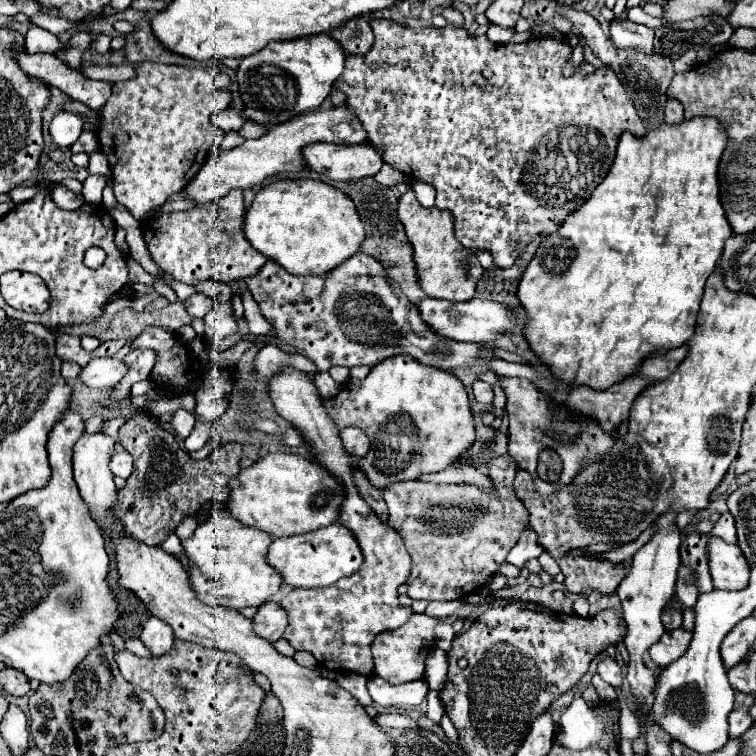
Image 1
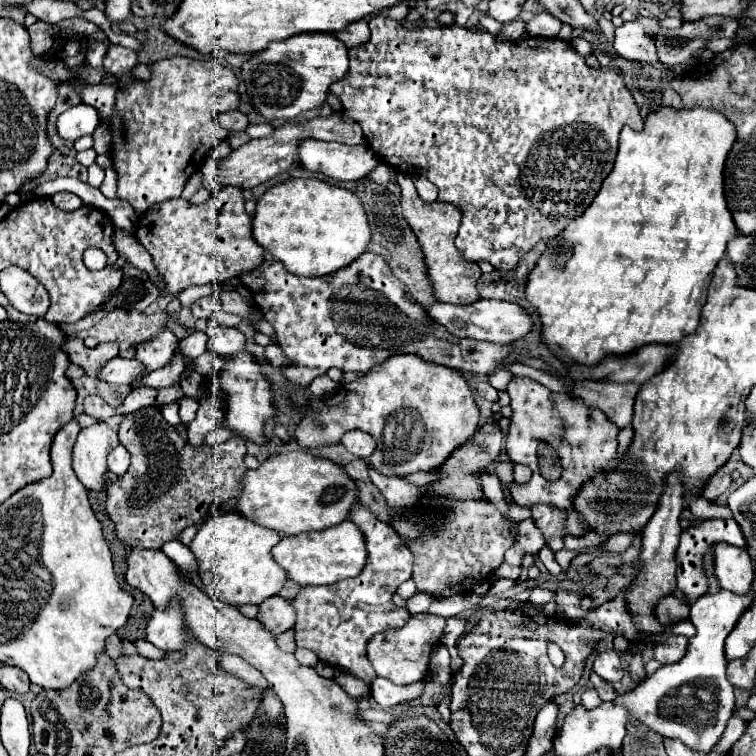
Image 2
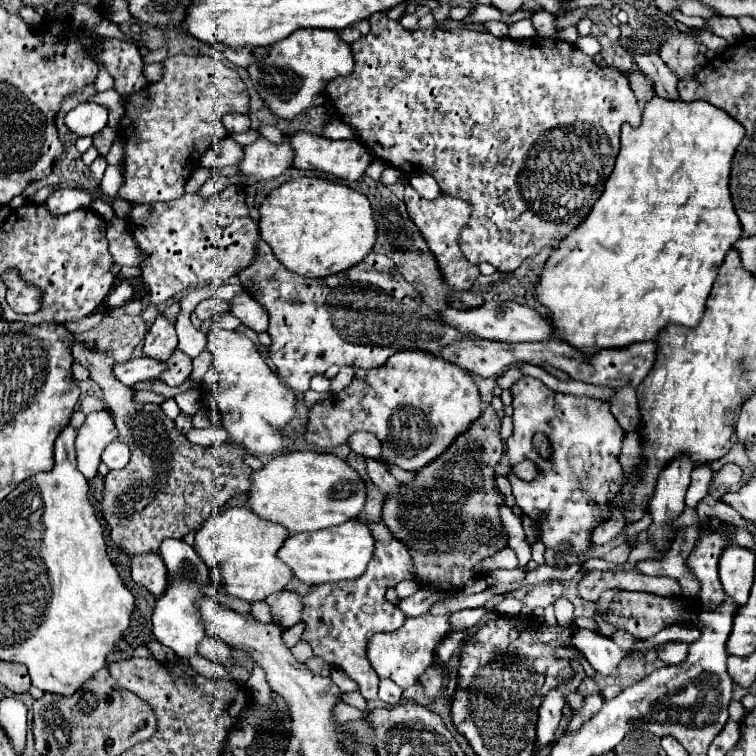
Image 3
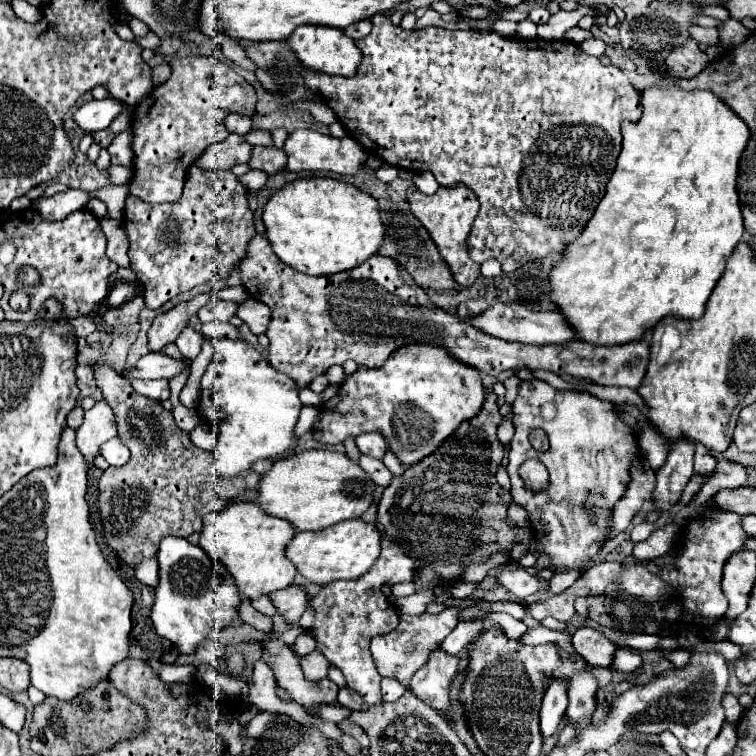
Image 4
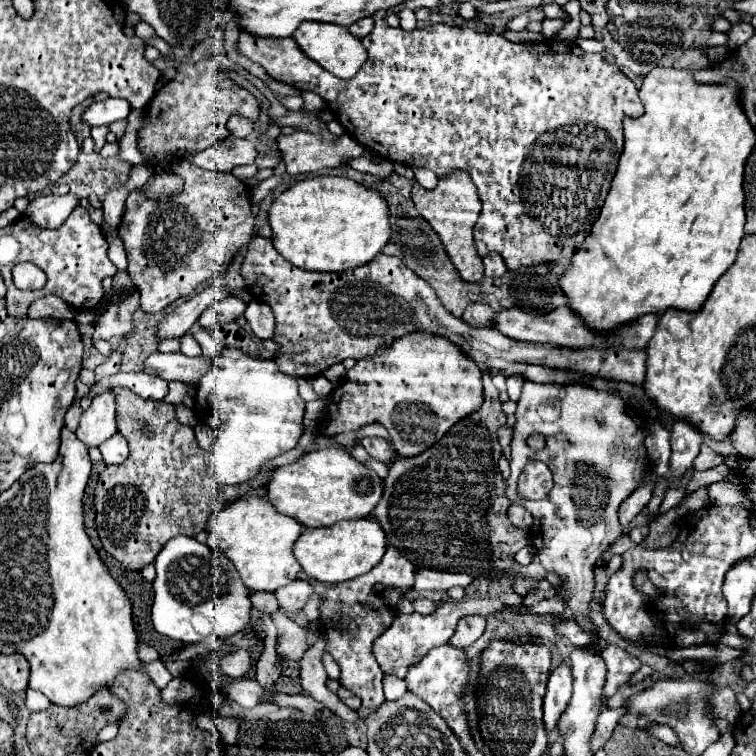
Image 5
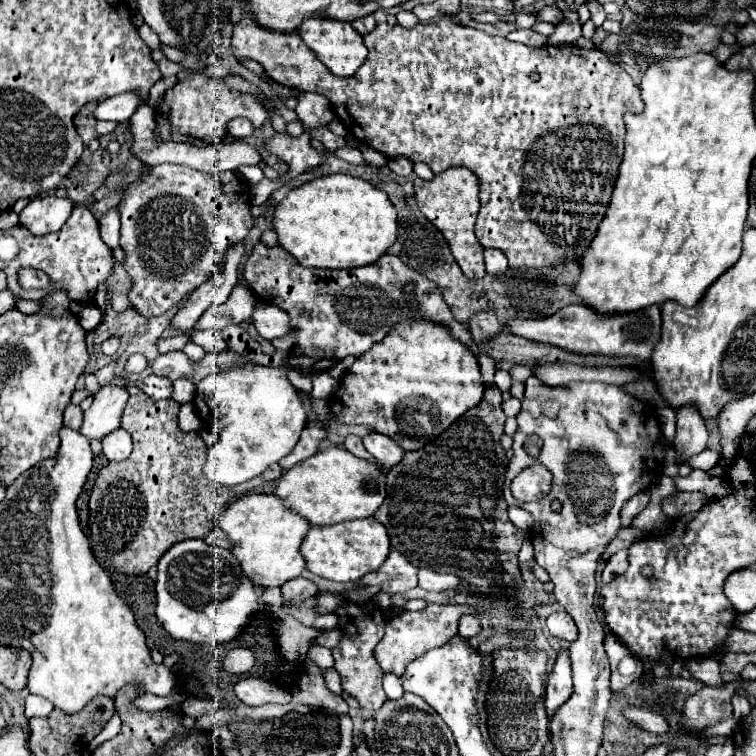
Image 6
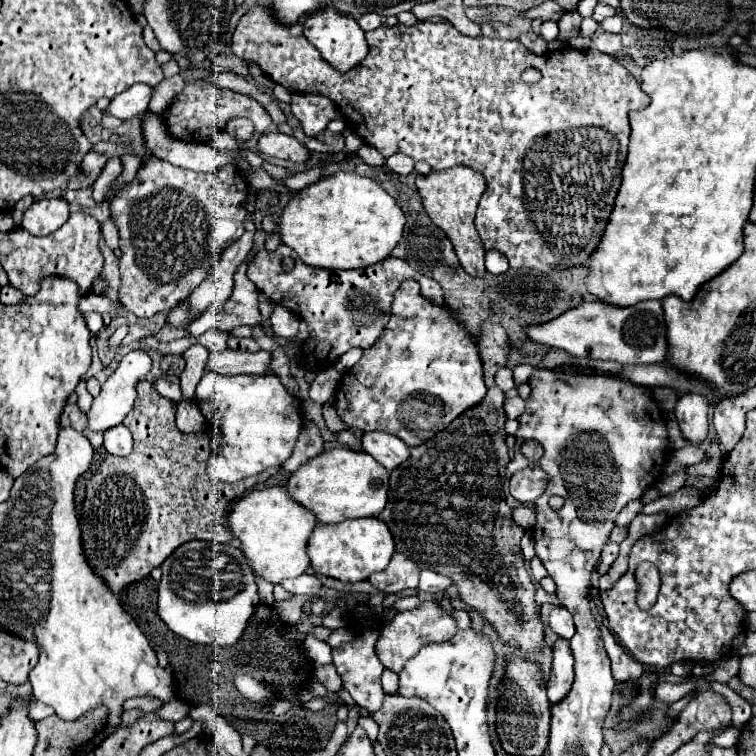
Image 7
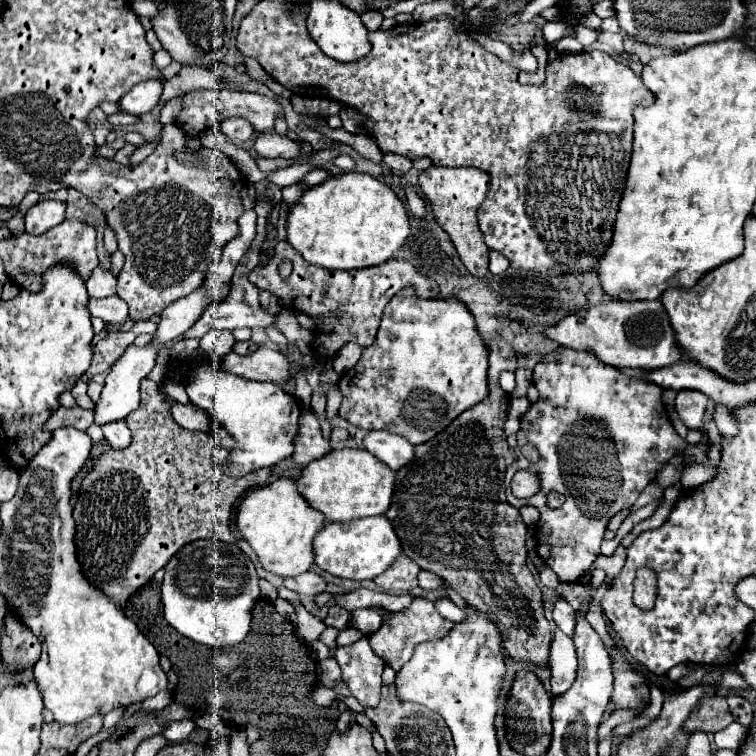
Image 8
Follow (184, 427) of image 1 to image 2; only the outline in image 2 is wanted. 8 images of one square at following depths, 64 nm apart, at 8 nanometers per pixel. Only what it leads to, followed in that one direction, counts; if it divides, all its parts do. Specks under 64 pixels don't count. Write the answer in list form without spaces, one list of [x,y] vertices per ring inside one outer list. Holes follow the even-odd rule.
[[[182,396],[178,402],[180,402],[180,420],[184,426],[188,426],[194,420],[200,402],[196,398],[186,398],[186,396]]]

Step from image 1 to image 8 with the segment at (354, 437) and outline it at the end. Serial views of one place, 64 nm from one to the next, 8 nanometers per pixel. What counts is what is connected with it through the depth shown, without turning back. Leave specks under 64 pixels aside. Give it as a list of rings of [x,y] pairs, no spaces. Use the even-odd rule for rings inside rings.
[[[368,432],[364,438],[364,448],[388,464],[392,470],[400,470],[414,456],[414,444],[404,436],[396,436],[390,432]]]

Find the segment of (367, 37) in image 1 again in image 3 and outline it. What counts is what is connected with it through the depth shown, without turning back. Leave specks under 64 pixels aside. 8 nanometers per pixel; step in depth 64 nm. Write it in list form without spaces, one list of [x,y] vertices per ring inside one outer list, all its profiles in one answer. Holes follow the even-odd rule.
[[[362,20],[360,24],[352,24],[352,26],[344,28],[344,32],[340,32],[340,38],[342,38],[344,42],[352,44],[352,42],[364,38],[368,32],[370,32],[370,24],[368,24],[368,20]]]

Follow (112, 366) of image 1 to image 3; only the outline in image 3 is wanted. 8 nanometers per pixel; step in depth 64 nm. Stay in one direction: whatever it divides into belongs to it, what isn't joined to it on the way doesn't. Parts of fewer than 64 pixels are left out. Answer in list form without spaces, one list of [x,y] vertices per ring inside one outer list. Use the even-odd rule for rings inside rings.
[[[146,356],[134,358],[134,360],[124,362],[124,364],[114,364],[116,378],[126,386],[134,386],[136,382],[158,378],[166,370],[168,370],[166,362],[152,360],[152,358],[146,358]]]

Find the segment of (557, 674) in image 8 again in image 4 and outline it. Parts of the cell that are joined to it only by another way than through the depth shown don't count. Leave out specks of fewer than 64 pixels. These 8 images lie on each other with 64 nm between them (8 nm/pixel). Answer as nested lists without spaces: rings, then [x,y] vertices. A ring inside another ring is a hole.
[[[554,678],[542,698],[542,708],[540,708],[540,730],[544,738],[556,732],[556,728],[564,718],[566,706],[568,706],[568,682]]]

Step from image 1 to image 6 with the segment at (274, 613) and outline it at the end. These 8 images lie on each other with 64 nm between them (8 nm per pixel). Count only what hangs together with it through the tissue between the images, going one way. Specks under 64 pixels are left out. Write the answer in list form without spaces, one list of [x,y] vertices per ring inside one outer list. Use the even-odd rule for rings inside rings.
[[[298,576],[296,580],[288,580],[288,584],[282,586],[282,594],[284,594],[284,600],[306,600],[314,594],[318,594],[318,588],[312,580],[306,580],[302,576]]]

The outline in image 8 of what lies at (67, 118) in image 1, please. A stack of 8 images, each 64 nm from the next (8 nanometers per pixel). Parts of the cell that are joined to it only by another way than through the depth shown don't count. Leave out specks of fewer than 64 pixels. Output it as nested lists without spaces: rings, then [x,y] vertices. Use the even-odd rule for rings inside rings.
[[[144,80],[136,86],[132,86],[130,92],[126,92],[120,98],[120,110],[128,112],[128,114],[146,114],[152,108],[156,108],[160,104],[160,96],[162,96],[162,80]]]

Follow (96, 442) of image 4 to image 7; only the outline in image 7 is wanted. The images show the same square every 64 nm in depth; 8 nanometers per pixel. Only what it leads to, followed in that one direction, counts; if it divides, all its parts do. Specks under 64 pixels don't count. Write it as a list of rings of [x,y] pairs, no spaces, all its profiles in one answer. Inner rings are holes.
[[[144,350],[128,352],[118,362],[118,366],[112,372],[112,376],[104,382],[98,398],[94,398],[94,404],[88,410],[88,430],[104,432],[104,430],[108,430],[108,428],[112,428],[116,424],[122,424],[126,414],[134,408],[134,402],[136,402],[136,384],[150,372],[150,368],[152,368],[152,360],[150,360],[148,352],[144,352]]]

